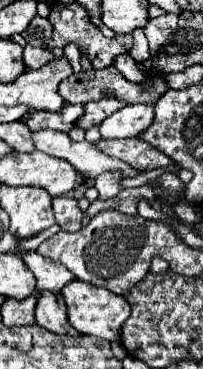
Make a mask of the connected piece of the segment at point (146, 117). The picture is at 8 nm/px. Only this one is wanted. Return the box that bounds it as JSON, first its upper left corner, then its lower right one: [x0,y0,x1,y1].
[100,103,154,139]

